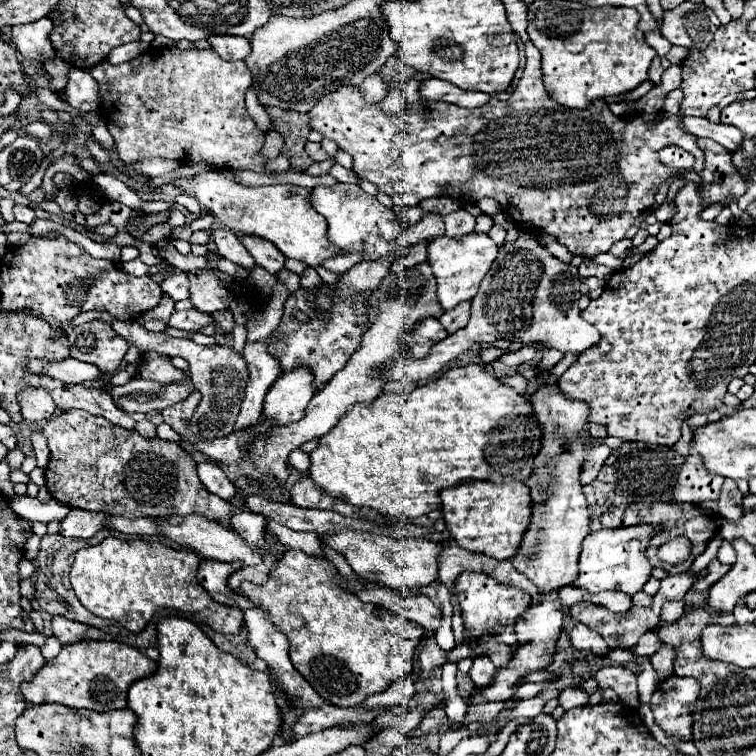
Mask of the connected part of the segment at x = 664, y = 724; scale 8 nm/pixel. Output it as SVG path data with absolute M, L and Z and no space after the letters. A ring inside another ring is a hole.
M672 675L656 689L650 709L666 735L692 741L692 713L700 695L700 681Z

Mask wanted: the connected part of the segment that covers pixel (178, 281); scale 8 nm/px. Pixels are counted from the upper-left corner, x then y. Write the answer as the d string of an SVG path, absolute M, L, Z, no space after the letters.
M178 271L178 273L170 275L160 287L174 301L182 301L182 299L188 299L190 297L188 285L186 285L186 273L184 271Z

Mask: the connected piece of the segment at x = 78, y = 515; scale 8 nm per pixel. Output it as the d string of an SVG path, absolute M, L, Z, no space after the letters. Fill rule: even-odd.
M72 509L70 515L60 523L60 535L88 539L102 529L102 521L108 517L106 513L86 513L82 509Z

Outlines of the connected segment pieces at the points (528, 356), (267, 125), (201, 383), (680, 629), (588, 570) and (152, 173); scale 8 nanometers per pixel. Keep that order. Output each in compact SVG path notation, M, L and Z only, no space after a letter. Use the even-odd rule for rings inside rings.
M522 347L522 349L514 351L514 353L504 351L504 355L500 357L500 361L506 363L506 365L510 365L510 367L516 367L516 365L524 365L524 363L532 361L532 359L536 357L536 353L538 353L538 351L536 351L534 347Z
M250 89L248 91L248 95L246 95L246 107L248 107L248 113L250 113L250 117L256 121L256 125L258 125L258 129L260 131L270 131L272 129L272 121L270 121L270 117L268 117L268 113L266 113L266 109L260 105L260 101L256 99L256 93Z
M112 319L112 329L116 331L118 337L122 337L126 343L134 345L140 353L146 351L156 351L156 353L166 353L168 357L180 355L188 361L190 365L190 375L196 385L196 389L202 393L202 401L196 407L194 415L190 417L190 429L196 437L204 439L216 439L216 437L226 437L234 431L234 421L238 415L238 405L242 401L242 391L248 381L248 369L244 357L238 357L230 347L220 347L220 345L196 345L190 339L174 339L164 333L154 333L144 329L136 321L118 321Z
M692 609L686 615L682 615L674 623L660 623L656 627L656 633L662 643L668 643L676 651L674 669L696 663L702 657L702 645L700 635L706 625L736 625L736 619L732 613L718 613L718 611L706 611L706 609Z
M634 525L620 529L598 529L586 537L580 553L580 575L574 587L586 589L590 593L600 591L624 591L634 595L642 591L646 581L652 577L652 565L646 559L648 541L662 529L656 525Z
M154 157L152 161L138 161L136 165L132 165L132 169L146 173L148 177L156 177L156 175L164 175L164 173L172 173L174 169L178 169L182 163L180 161L172 161L172 159L158 159Z

